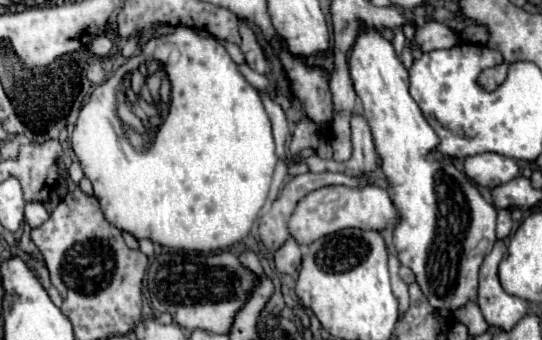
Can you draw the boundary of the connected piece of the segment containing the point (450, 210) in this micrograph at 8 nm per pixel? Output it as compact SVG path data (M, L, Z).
M378 30L360 32L352 46L350 56L350 76L354 90L364 106L364 116L370 124L376 152L382 160L382 172L390 184L392 200L398 208L398 224L394 226L394 248L404 266L408 266L422 294L428 298L432 308L458 310L468 302L476 302L478 290L478 268L484 256L490 252L490 244L496 242L496 210L490 202L482 198L478 188L460 172L452 160L432 158L440 138L434 128L426 122L420 106L408 92L408 70L396 58L392 42L386 40Z

